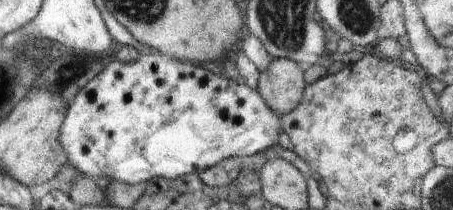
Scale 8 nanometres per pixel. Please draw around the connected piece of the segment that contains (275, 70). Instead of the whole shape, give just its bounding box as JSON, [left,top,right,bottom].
[257,57,306,117]

